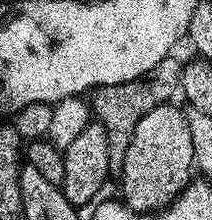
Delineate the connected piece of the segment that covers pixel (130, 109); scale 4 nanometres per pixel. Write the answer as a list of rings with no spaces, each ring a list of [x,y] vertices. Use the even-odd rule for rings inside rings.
[[[169,56],[161,60],[161,64],[157,64],[157,68],[153,68],[144,78],[94,87],[89,98],[89,105],[93,111],[94,121],[100,122],[105,128],[105,136],[109,136],[109,168],[113,172],[122,171],[129,140],[133,140],[133,131],[136,130],[137,123],[141,121],[141,116],[174,99],[171,97],[179,90],[179,78],[183,74],[183,67],[182,61],[178,62],[175,56]]]

